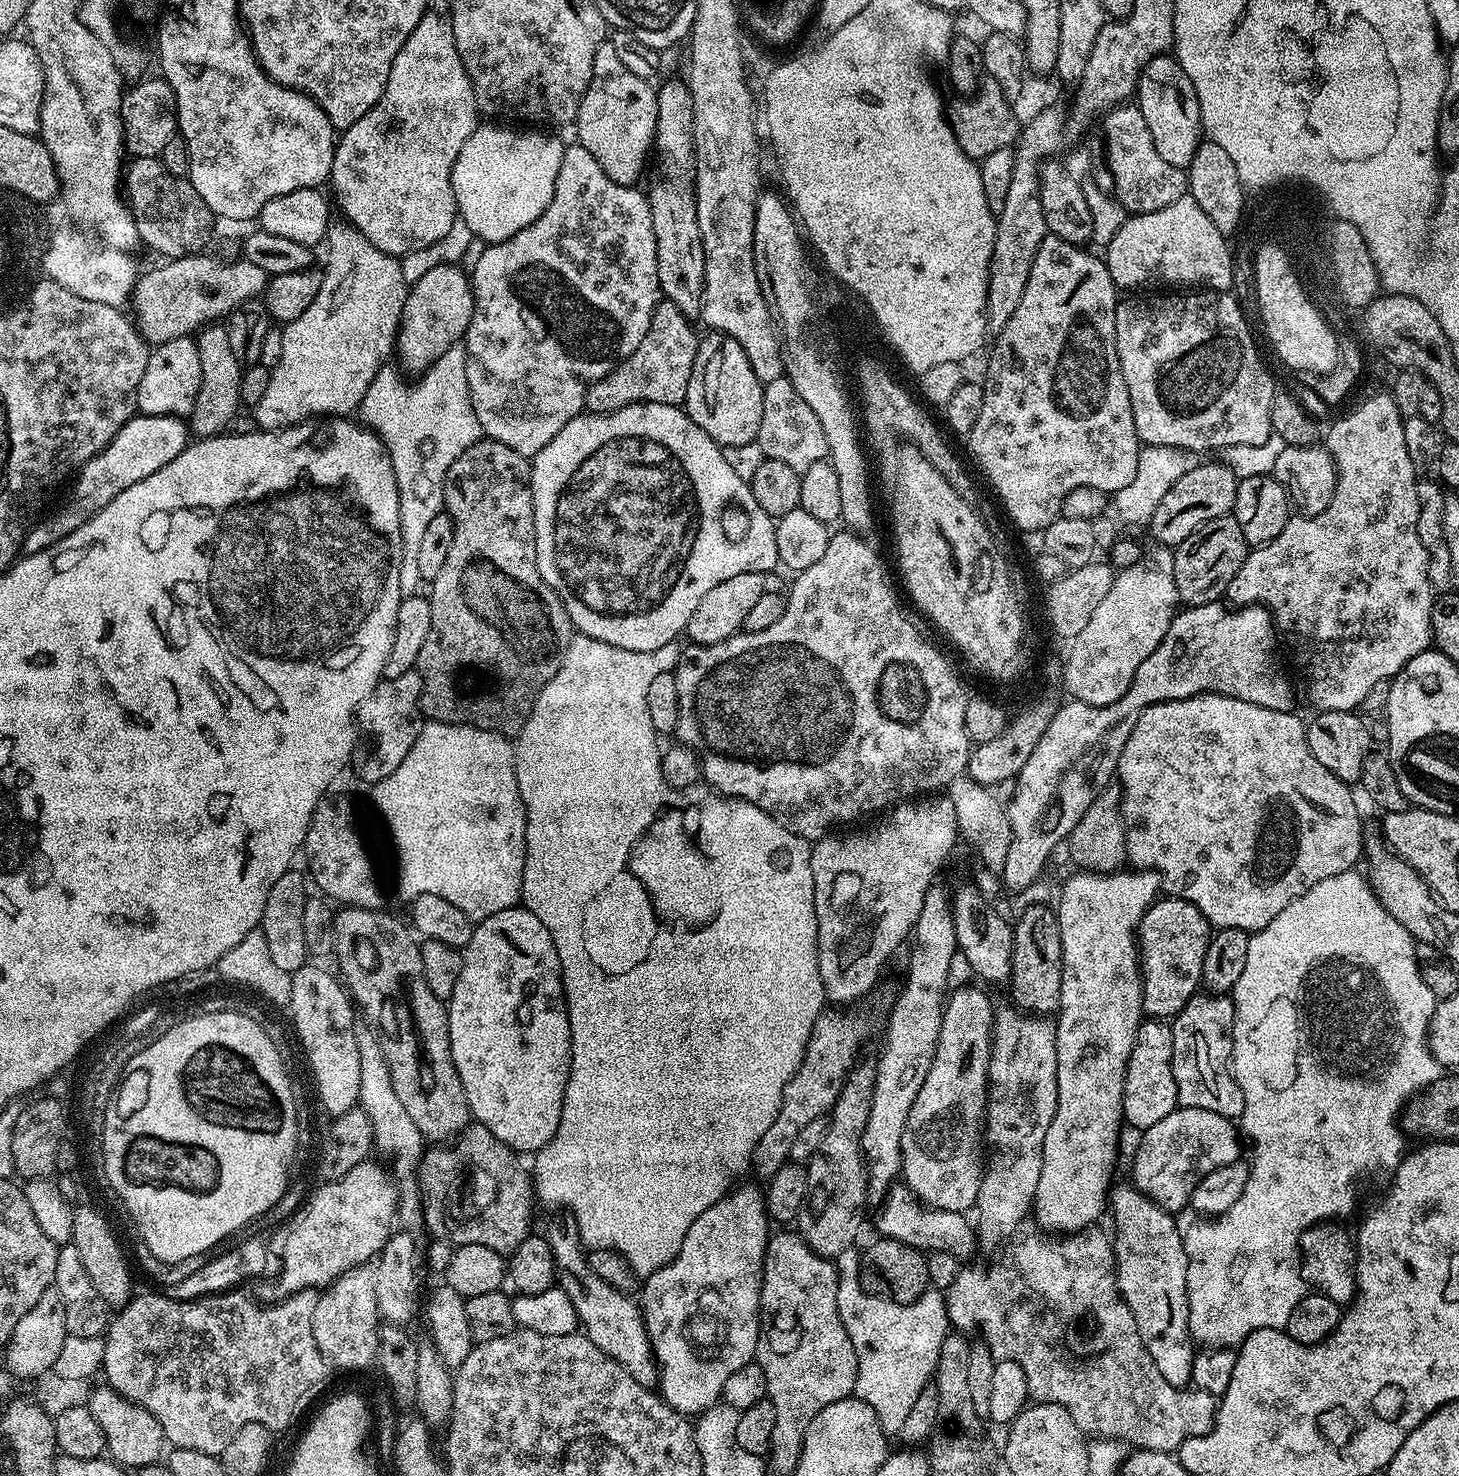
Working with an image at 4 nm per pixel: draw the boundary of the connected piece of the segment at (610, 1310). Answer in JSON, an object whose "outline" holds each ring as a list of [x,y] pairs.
{"outline":[[[571,1218],[552,1220],[548,1224],[546,1239],[554,1254],[556,1284],[566,1292],[577,1311],[579,1327],[598,1350],[614,1358],[644,1388],[655,1389],[658,1384],[656,1355],[644,1325],[642,1309],[629,1293],[614,1290],[607,1282],[602,1282],[588,1265],[588,1252],[580,1243],[576,1221]]]}

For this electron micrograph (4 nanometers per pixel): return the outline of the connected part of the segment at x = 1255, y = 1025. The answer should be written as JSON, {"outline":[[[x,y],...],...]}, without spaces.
{"outline":[[[1353,870],[1334,874],[1334,878],[1318,882],[1318,886],[1306,890],[1306,894],[1290,902],[1290,906],[1286,906],[1286,910],[1274,917],[1261,932],[1249,935],[1246,970],[1242,970],[1242,978],[1238,978],[1230,993],[1232,1003],[1236,1005],[1230,1067],[1233,1080],[1244,1093],[1242,1116],[1252,1116],[1252,1124],[1256,1124],[1256,1132],[1260,1132],[1260,1136],[1276,1136],[1276,1132],[1280,1132],[1280,1124],[1288,1124],[1292,1116],[1300,1116],[1300,1120],[1304,1120],[1304,1116],[1312,1116],[1312,1120],[1328,1120],[1328,1156],[1336,1160],[1336,1168],[1344,1164],[1344,1172],[1361,1172],[1367,1177],[1372,1171],[1395,1169],[1404,1159],[1405,1133],[1398,1121],[1413,1097],[1431,1088],[1441,1079],[1442,1065],[1436,1061],[1431,1048],[1428,1047],[1428,1026],[1438,1001],[1434,994],[1430,994],[1430,986],[1426,986],[1426,982],[1422,980],[1416,961],[1417,941],[1412,939],[1406,926],[1402,926],[1398,918],[1391,916],[1387,909],[1381,906],[1372,885],[1358,873],[1359,871]]]}

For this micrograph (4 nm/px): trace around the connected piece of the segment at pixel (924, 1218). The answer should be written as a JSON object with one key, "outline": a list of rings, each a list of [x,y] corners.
{"outline":[[[896,1182],[888,1189],[883,1200],[879,1201],[876,1212],[876,1228],[885,1240],[913,1243],[912,1228],[924,1228],[925,1249],[937,1252],[946,1250],[962,1262],[968,1262],[978,1249],[978,1237],[971,1219],[963,1211],[950,1208],[930,1208],[912,1193],[907,1183]]]}

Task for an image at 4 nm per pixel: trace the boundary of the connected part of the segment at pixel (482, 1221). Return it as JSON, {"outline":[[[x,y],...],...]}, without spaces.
{"outline":[[[472,1122],[455,1137],[453,1144],[445,1148],[429,1147],[418,1169],[420,1207],[424,1210],[423,1227],[433,1232],[436,1240],[447,1240],[449,1245],[477,1244],[490,1246],[490,1250],[511,1254],[533,1231],[532,1200],[534,1204],[534,1180],[524,1169],[521,1157],[506,1146],[486,1126]]]}

